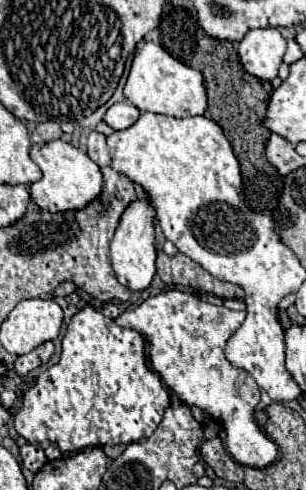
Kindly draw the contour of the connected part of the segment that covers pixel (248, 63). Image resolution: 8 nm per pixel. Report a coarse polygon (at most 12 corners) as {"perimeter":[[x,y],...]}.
{"perimeter":[[275,28],[249,30],[237,42],[243,68],[277,76],[287,42]]}

